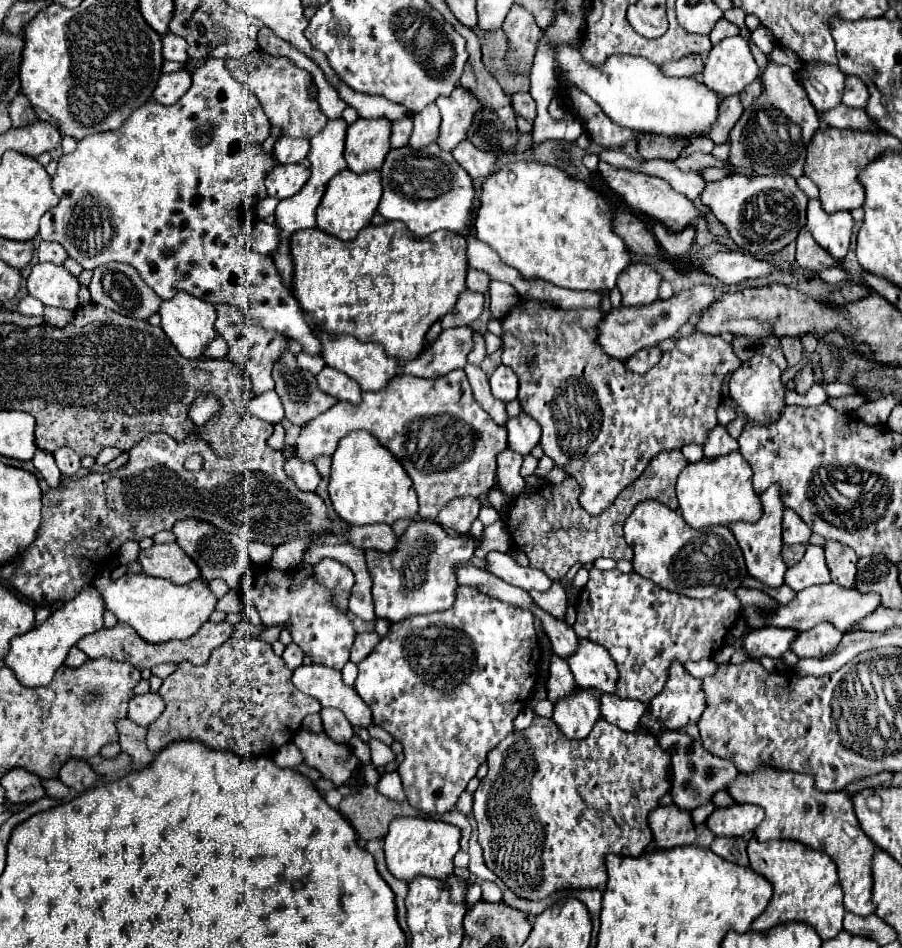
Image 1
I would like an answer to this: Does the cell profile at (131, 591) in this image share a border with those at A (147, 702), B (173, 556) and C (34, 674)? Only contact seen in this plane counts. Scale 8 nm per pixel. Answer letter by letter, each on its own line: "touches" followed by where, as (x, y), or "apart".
A: apart
B: touches (170, 580)
C: touches (99, 593)

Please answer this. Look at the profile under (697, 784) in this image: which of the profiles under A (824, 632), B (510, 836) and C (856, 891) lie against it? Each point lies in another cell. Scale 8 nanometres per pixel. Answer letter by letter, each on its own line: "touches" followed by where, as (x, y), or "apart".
A: apart
B: touches (669, 771)
C: touches (731, 780)

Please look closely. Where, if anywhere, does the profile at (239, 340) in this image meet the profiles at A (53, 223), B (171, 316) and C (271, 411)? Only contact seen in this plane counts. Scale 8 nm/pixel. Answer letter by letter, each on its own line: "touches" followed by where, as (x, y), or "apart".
A: touches (252, 324)
B: touches (215, 321)
C: touches (264, 392)

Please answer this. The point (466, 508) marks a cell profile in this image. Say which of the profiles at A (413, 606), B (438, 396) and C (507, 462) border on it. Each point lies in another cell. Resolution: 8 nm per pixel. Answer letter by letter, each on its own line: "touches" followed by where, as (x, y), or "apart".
A: touches (439, 524)
B: touches (451, 501)
C: apart

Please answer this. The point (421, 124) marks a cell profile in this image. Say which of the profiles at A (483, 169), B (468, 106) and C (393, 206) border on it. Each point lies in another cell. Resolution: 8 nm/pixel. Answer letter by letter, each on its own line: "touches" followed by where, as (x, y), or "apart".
A: apart
B: touches (440, 121)
C: touches (421, 147)

